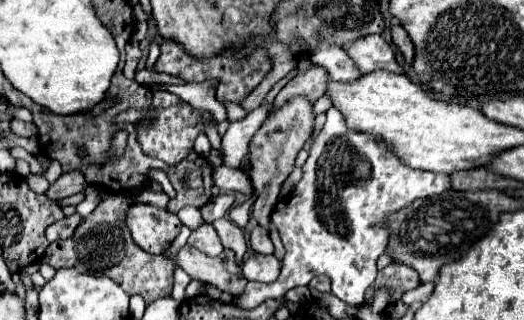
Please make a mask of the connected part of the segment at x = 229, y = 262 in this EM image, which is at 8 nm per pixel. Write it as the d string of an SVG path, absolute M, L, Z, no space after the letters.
M185 245L177 255L177 263L191 275L191 279L215 285L219 291L233 297L239 297L247 285L247 279L243 277L235 260L235 254L228 249L224 249L215 261L215 257L207 257L205 253L199 253L199 249Z

